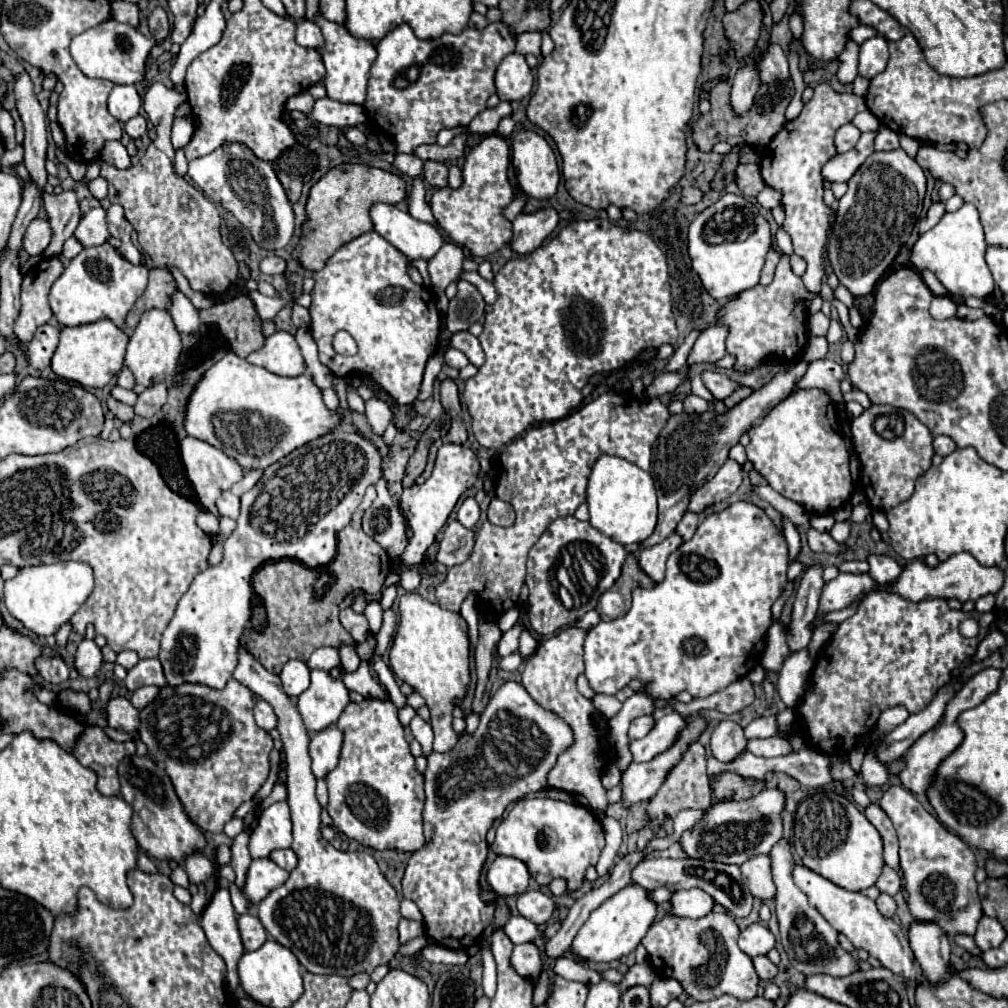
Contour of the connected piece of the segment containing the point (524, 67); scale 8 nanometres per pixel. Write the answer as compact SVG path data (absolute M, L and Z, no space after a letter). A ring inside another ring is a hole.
M508 54L496 70L496 88L500 100L522 100L532 92L534 76L522 54Z

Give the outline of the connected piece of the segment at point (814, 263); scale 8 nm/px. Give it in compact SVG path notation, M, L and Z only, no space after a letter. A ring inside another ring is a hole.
M828 82L818 84L814 88L812 100L804 104L796 120L786 122L786 126L774 136L774 140L766 146L760 162L764 182L782 194L782 206L786 210L782 230L790 236L794 252L808 262L802 282L806 290L814 294L820 292L820 284L824 280L824 248L830 232L832 214L832 210L822 202L824 180L820 176L820 170L832 156L836 156L836 130L850 122L862 110L866 110L866 100L862 96L838 94Z

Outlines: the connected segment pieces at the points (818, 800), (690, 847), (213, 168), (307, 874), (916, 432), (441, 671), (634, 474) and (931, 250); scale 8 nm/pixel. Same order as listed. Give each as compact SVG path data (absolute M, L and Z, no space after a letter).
M816 792L798 806L794 818L794 848L804 866L846 890L860 892L874 886L884 868L882 836L854 802L836 792Z
M764 788L762 794L756 794L754 798L748 798L746 802L712 804L708 808L708 814L692 830L686 830L682 834L680 844L690 858L740 866L752 856L770 854L774 844L782 838L784 806L786 806L786 794L780 788Z
M230 142L218 146L218 150L194 158L188 162L188 176L194 184L214 202L230 210L254 236L254 240L266 248L276 250L280 244L288 244L294 232L294 214L282 184L278 182L270 162L260 160L248 146Z
M240 648L240 660L236 670L232 672L234 680L250 688L256 696L272 704L280 732L280 740L286 750L288 760L288 804L292 810L292 822L294 822L294 842L292 850L298 856L296 870L290 872L290 878L278 886L278 890L272 890L260 904L258 904L258 918L264 926L264 930L284 948L292 950L292 954L298 958L298 962L312 974L336 974L350 978L358 972L372 974L372 970L380 964L388 964L398 948L398 922L400 922L400 900L396 896L396 890L386 882L382 872L378 870L376 860L366 852L342 852L336 850L330 842L326 842L320 834L320 804L316 800L316 778L310 770L310 756L308 756L308 742L310 736L304 728L304 722L296 710L296 706L290 702L290 698L284 694L280 678L276 674L270 674L254 656L250 656L244 648Z
M870 406L868 410L864 410L862 416L852 420L852 436L854 436L854 446L856 446L856 454L860 464L864 466L864 492L868 498L868 504L874 510L880 512L888 512L890 508L898 506L900 502L908 500L914 492L914 482L918 476L922 476L930 466L932 466L932 434L928 432L928 428L910 412L906 410L898 410L892 406Z
M406 592L398 602L398 626L390 646L390 668L396 678L414 688L430 708L430 726L434 730L434 752L450 752L458 734L452 730L452 700L466 694L470 684L468 626L460 614L440 608L418 592Z
M602 454L594 462L586 488L586 504L590 510L590 524L618 544L644 542L656 528L658 504L654 478L650 472L624 458Z
M964 204L960 210L944 214L942 220L932 230L928 230L918 238L918 242L912 248L912 264L918 270L922 268L932 270L940 280L940 284L952 296L986 298L994 290L994 280L986 266L984 254L986 254L986 242L978 210L974 204Z

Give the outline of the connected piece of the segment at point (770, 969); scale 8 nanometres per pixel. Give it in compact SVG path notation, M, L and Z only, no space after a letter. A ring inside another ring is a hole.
M756 956L756 958L752 958L752 962L754 962L754 970L756 970L756 974L760 976L760 980L772 980L774 976L776 976L776 972L778 972L778 968L766 958L766 956Z

